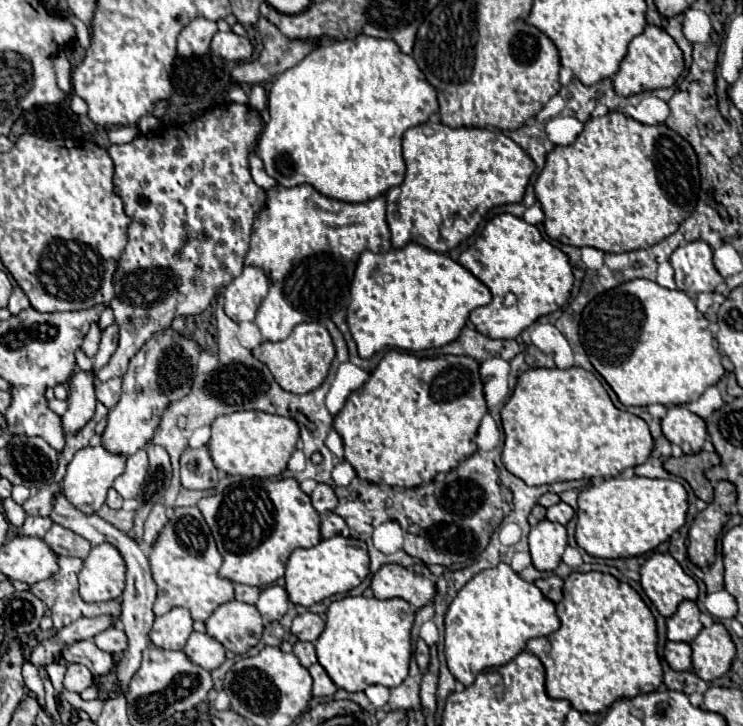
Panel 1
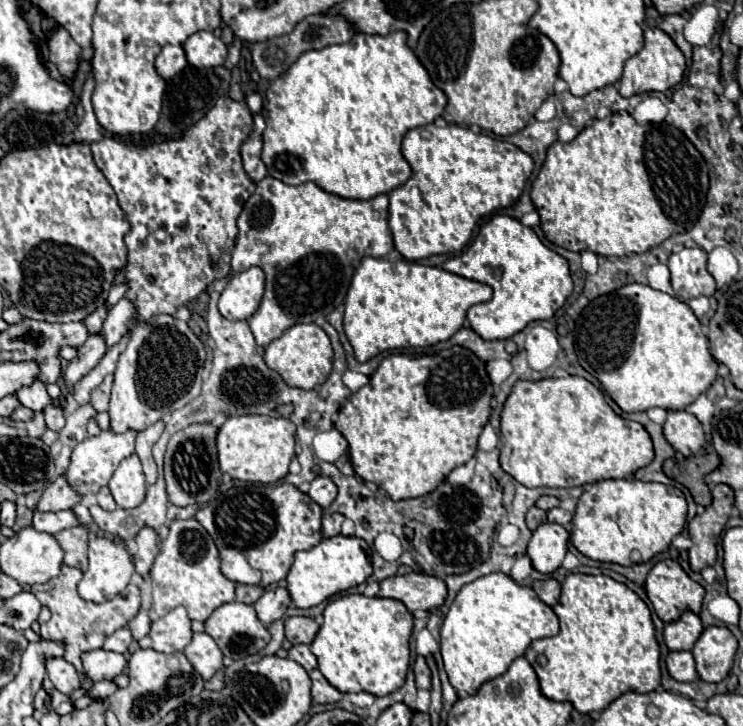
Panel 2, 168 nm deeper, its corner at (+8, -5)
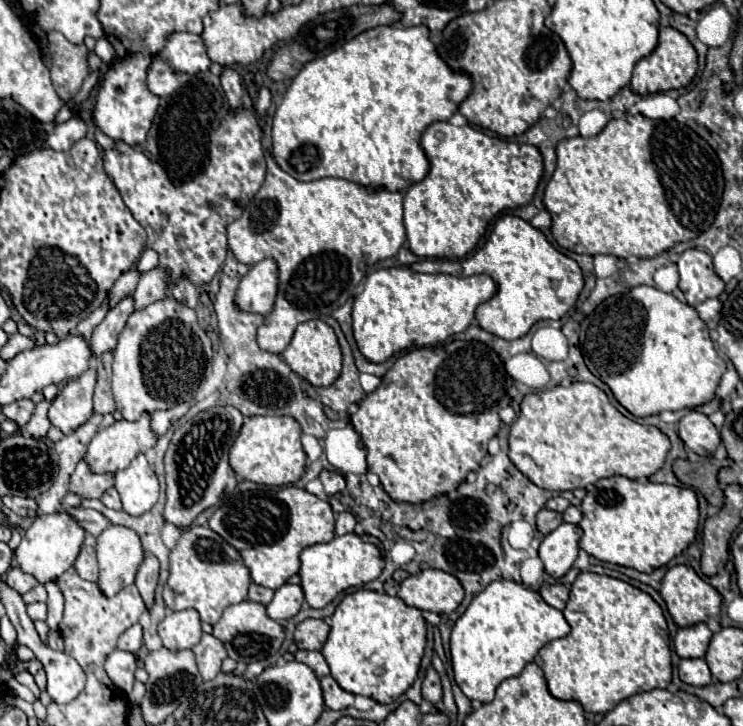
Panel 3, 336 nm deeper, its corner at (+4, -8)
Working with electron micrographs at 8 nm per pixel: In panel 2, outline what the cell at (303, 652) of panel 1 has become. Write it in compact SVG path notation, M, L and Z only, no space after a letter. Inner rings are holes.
M293 645L289 649L289 659L297 661L305 671L311 671L317 667L317 659L315 655L309 651L309 645Z

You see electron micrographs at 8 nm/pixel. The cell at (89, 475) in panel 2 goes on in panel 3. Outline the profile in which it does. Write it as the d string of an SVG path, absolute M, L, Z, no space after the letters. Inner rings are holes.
M143 412L143 416L135 422L117 420L113 426L99 430L97 436L89 444L85 460L91 466L91 470L95 470L95 472L117 472L117 470L127 468L137 454L153 448L155 442L157 442L157 436L155 436L155 432L151 432L151 414Z

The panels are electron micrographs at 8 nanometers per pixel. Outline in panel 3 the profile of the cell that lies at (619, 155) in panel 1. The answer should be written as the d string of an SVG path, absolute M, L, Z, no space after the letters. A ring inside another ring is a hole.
M631 114L613 118L597 136L575 136L559 142L557 168L545 188L543 204L553 218L553 238L571 252L655 258L677 242L697 238L713 224L723 188L721 162L715 150L695 130L677 120L651 120Z

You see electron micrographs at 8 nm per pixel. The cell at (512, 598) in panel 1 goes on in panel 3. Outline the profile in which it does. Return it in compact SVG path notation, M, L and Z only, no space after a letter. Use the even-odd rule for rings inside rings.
M491 582L481 594L473 598L465 614L455 622L451 632L451 660L453 660L453 674L457 686L469 700L491 702L495 698L495 688L511 678L519 676L523 668L533 662L535 654L551 640L563 638L571 632L571 626L563 618L557 608L551 608L535 590L525 588L517 582Z

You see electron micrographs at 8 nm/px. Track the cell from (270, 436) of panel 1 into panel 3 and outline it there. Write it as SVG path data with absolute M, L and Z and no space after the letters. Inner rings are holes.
M251 416L245 418L243 428L229 452L229 464L237 476L267 484L267 486L285 486L297 482L307 464L307 454L301 446L301 426L291 416Z

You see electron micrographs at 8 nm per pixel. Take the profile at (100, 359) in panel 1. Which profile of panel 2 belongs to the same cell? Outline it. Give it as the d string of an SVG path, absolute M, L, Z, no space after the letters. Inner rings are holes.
M121 299L107 315L107 319L103 321L103 327L101 327L101 335L105 339L105 345L111 347L111 345L117 345L121 335L127 331L127 325L129 325L129 319L133 319L135 315L135 307L131 301L127 299Z

